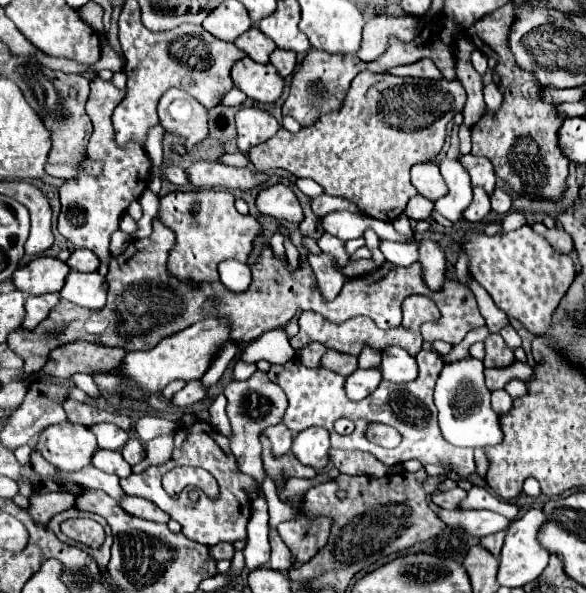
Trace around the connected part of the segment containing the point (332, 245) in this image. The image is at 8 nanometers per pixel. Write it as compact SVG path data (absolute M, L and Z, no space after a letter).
M323 232L323 236L317 241L322 252L329 252L341 266L345 266L349 262L350 256L345 254L345 242L335 236L331 236L329 232Z

